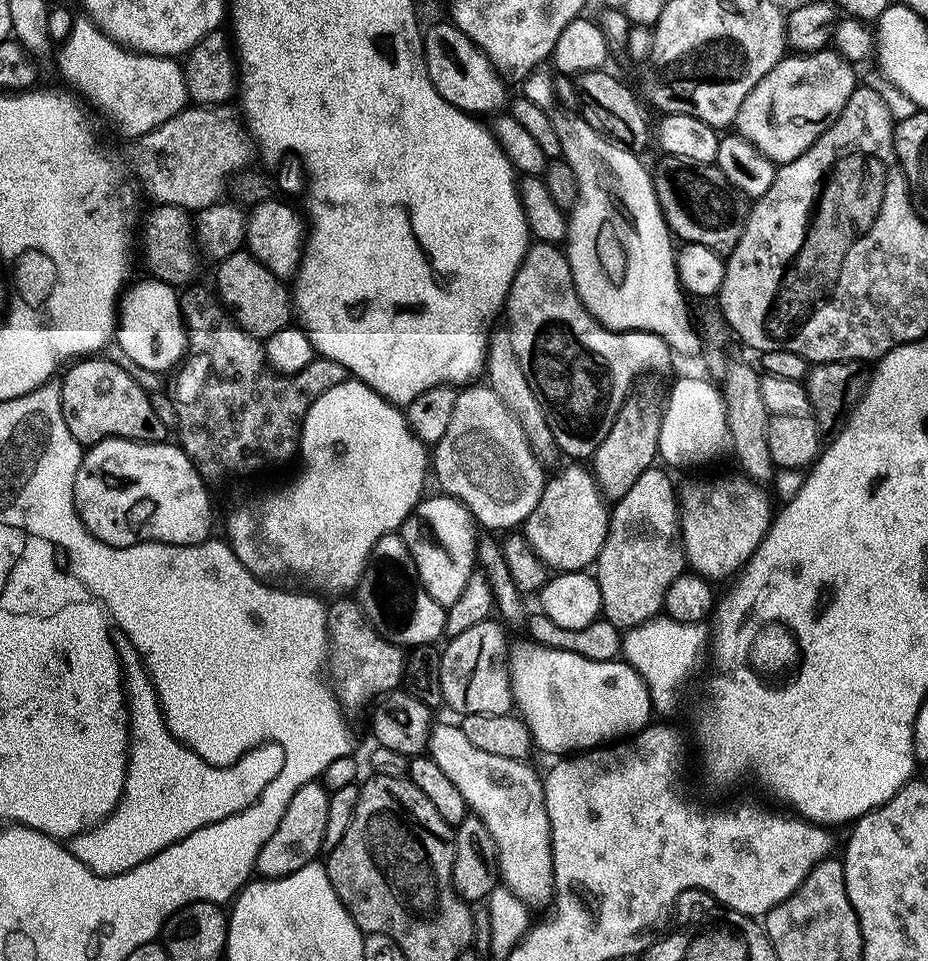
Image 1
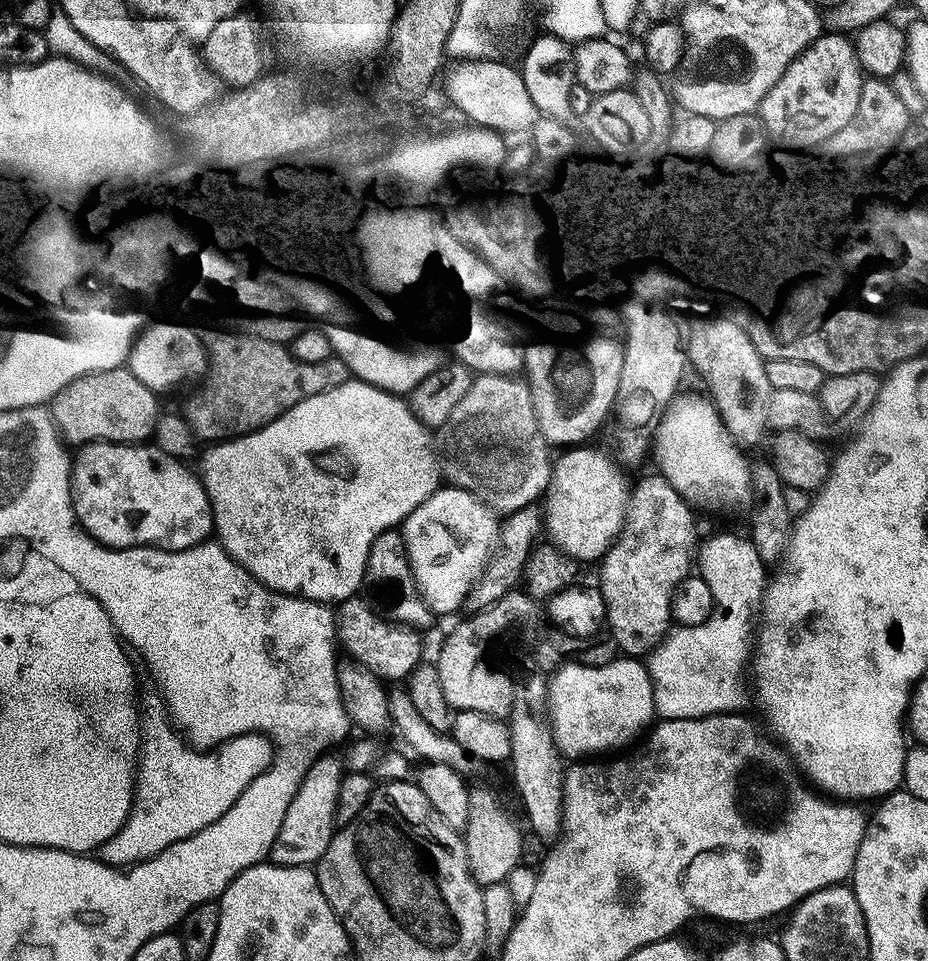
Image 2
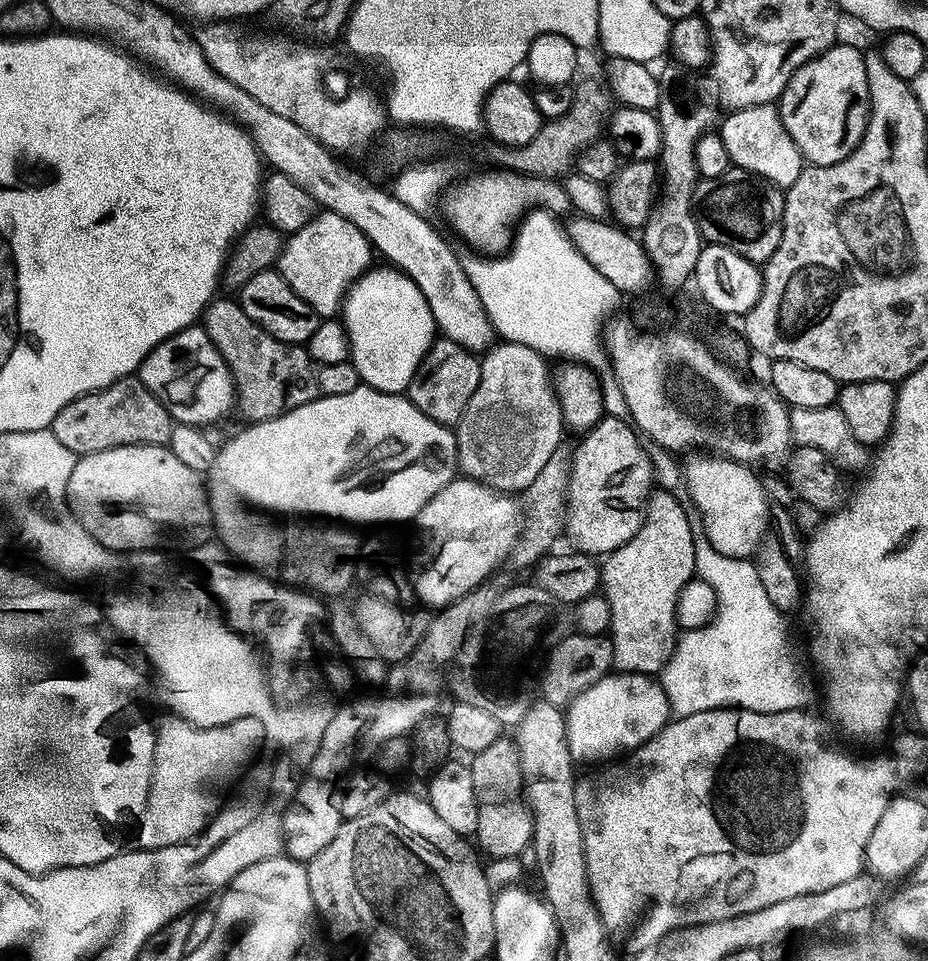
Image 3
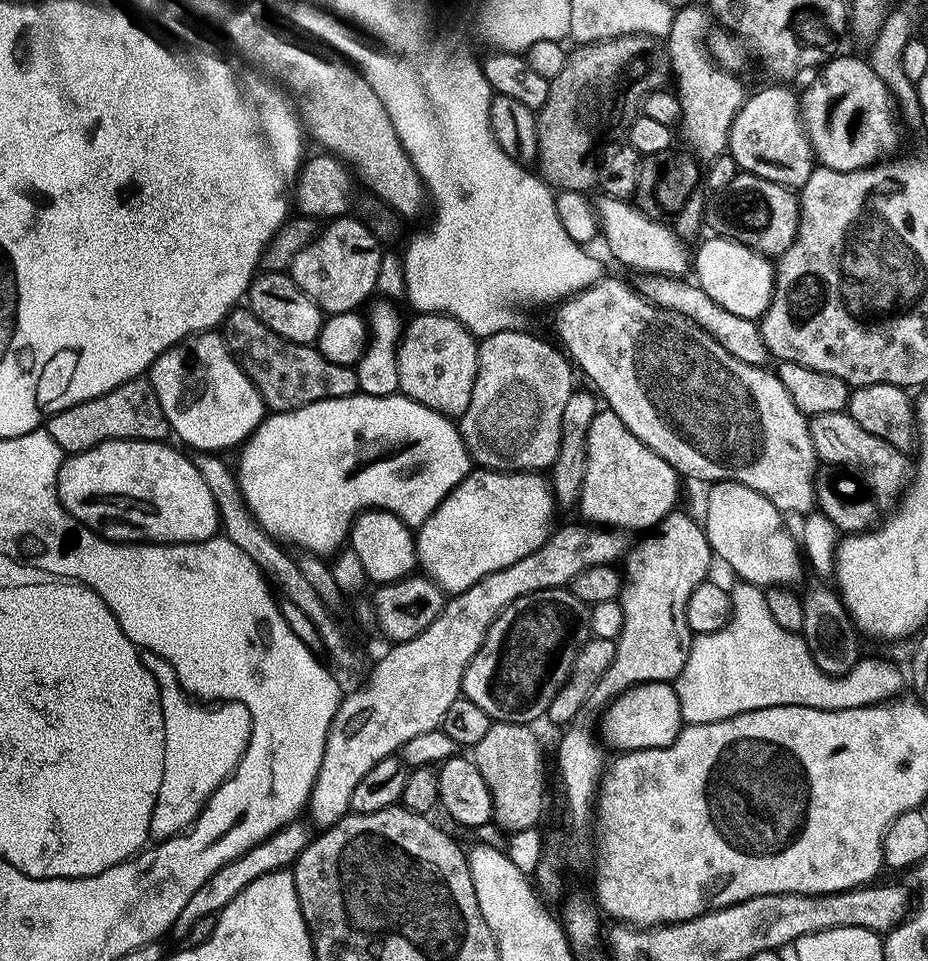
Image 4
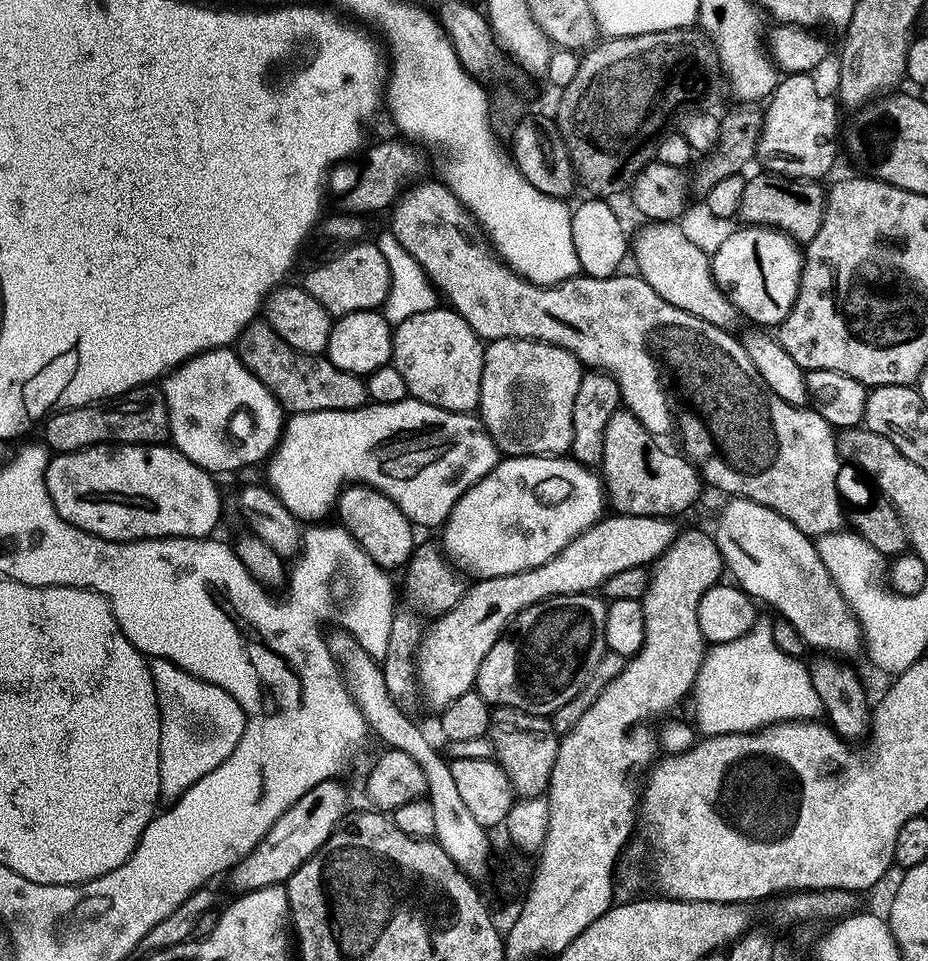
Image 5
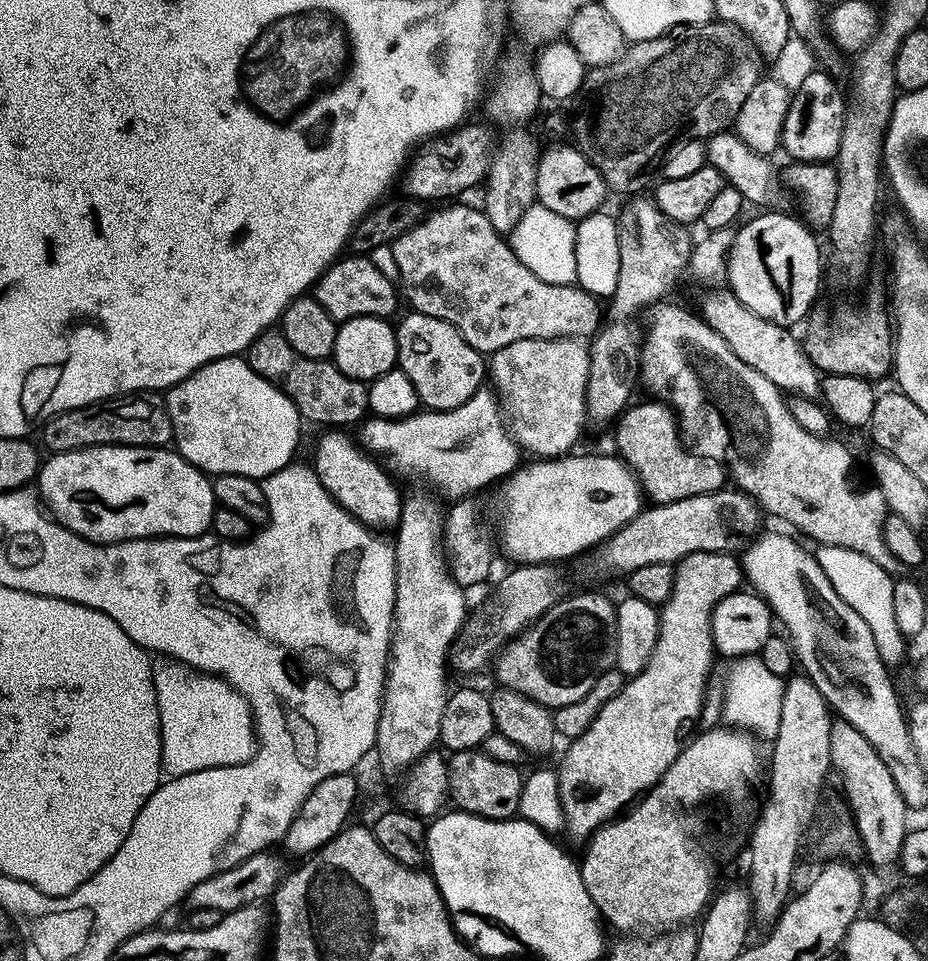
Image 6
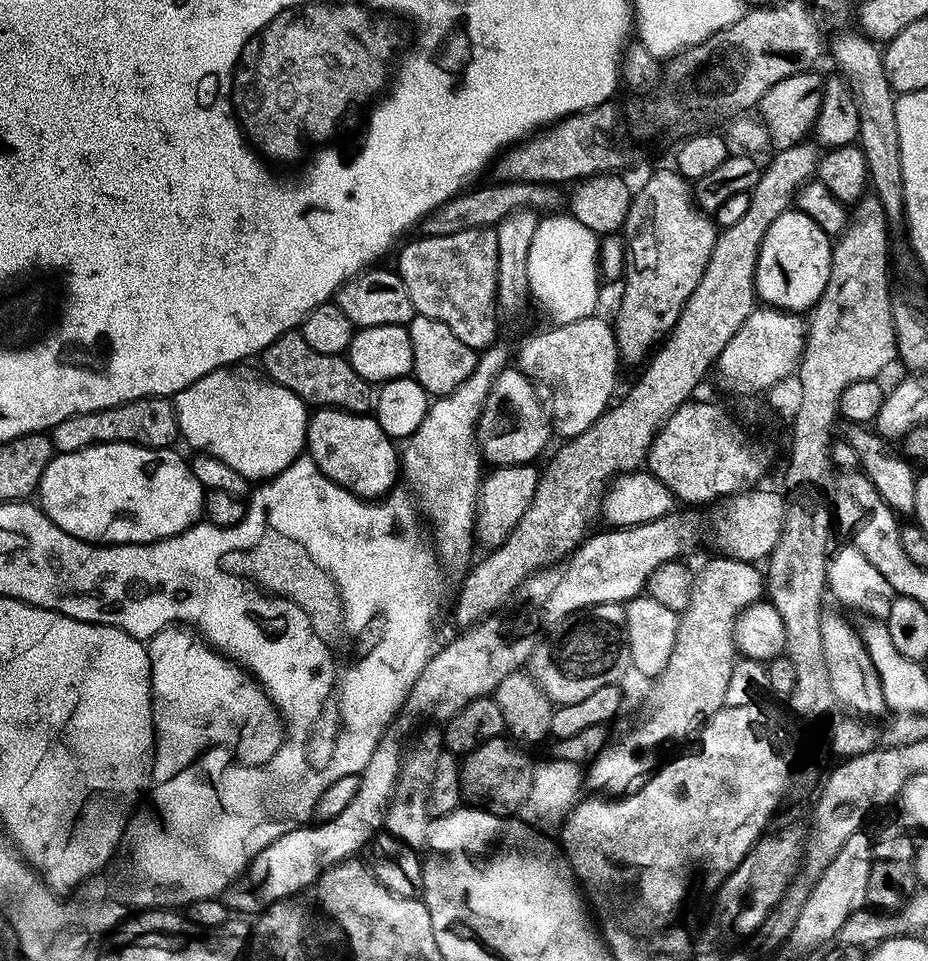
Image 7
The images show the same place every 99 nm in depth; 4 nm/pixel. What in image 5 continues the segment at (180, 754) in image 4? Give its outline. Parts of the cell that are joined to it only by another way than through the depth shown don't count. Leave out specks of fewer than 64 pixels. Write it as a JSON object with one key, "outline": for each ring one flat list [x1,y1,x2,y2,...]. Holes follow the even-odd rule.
{"outline":[[151,657,148,660,150,678,154,678,156,697,160,707,160,794,164,798,180,796,198,778,210,774,210,770,220,768,230,758,234,749,239,748,240,741,248,732,248,715,214,682,206,682,166,658]]}

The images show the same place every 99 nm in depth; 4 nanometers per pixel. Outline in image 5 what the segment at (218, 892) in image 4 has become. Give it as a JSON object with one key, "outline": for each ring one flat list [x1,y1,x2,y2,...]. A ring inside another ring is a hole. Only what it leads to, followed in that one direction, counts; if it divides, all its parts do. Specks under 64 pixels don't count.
{"outline":[[336,778,323,780,308,790,278,818,274,826,255,844,254,850,229,869,226,879,233,893,241,895,266,886,287,883,302,862,324,847,327,838,335,835,335,828,340,820,343,821,349,807,348,794,338,781]]}

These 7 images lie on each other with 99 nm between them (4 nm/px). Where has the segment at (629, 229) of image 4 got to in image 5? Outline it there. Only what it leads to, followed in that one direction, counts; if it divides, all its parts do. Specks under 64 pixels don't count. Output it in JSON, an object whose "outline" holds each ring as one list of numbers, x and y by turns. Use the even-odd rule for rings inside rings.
{"outline":[[649,221,630,242,632,259,636,262,637,273,660,298,670,305,686,310,703,321,719,328,731,329,738,311,716,284,711,266,711,257,700,250,682,232,679,223]]}

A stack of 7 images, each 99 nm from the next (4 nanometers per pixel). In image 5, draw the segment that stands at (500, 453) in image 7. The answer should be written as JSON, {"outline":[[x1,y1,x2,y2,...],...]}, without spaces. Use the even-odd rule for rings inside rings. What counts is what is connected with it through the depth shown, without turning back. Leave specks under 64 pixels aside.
{"outline":[[405,398,389,404,367,403,354,410,298,412,287,417,276,451,267,461,268,488,300,522,320,522,333,511,344,487,365,484,386,494,406,514,413,525,439,529,455,504,496,464,496,443,480,423,480,417,467,412,451,412,421,400]]}

